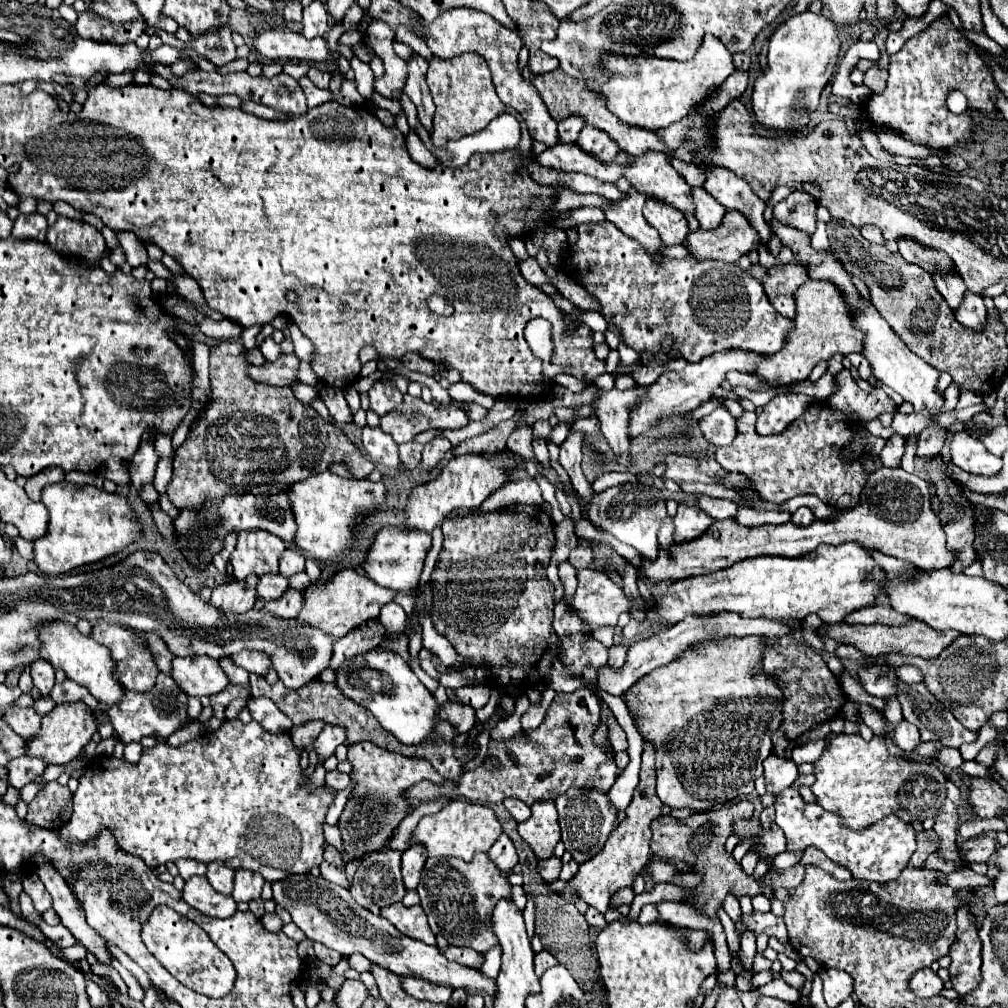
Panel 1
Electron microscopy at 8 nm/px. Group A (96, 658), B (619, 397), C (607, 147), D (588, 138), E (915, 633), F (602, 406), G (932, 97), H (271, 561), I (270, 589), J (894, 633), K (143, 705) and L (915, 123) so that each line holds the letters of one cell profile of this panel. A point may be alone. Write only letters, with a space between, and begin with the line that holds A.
A
B F
C D
E J
G L
H
I
K

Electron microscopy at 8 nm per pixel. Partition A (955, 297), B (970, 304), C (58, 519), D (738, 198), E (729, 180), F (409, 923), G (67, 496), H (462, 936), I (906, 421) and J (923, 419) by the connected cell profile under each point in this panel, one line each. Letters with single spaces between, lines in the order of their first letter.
A
B
C G
D E
F
H
I J

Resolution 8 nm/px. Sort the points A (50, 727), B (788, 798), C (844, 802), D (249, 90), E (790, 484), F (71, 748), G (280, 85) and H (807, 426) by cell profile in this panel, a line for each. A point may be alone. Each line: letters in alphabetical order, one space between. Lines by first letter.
A F
B
C
D G
E H

